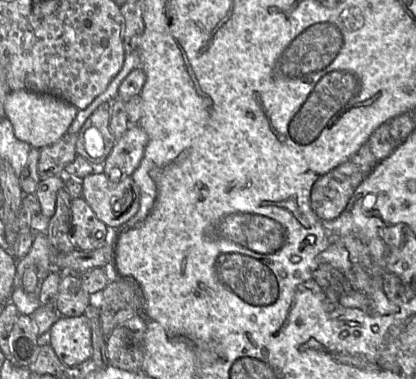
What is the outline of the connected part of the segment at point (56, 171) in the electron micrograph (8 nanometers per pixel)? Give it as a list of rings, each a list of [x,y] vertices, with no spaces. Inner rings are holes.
[[[78,134],[65,135],[52,145],[40,149],[38,174],[40,180],[52,176],[64,175],[64,168],[77,156],[76,142]]]

